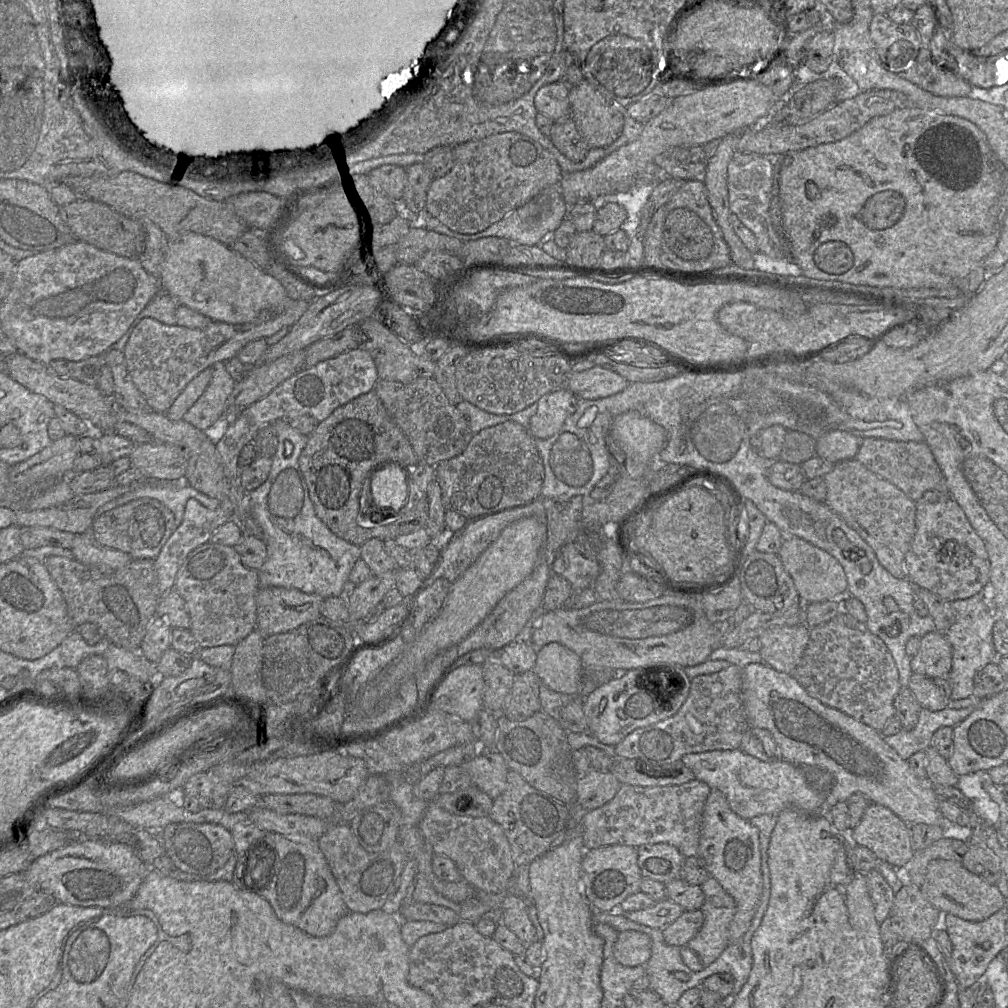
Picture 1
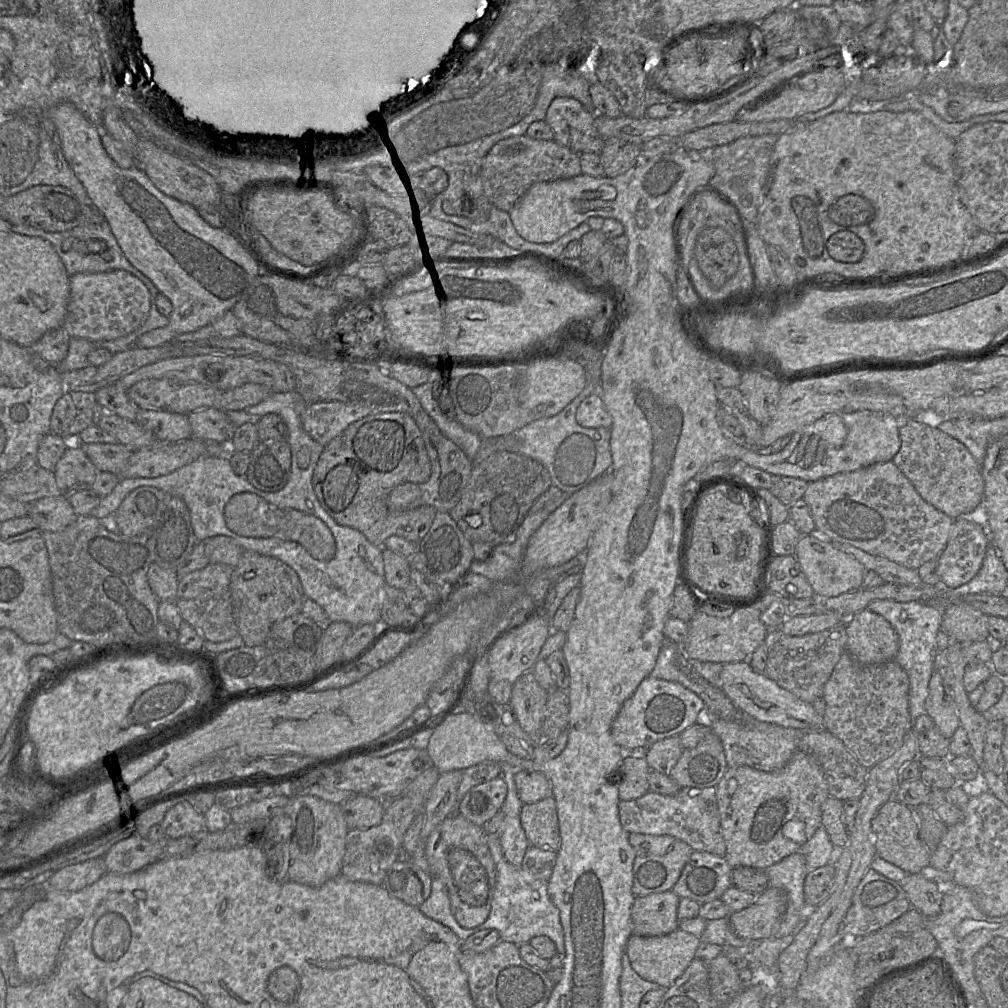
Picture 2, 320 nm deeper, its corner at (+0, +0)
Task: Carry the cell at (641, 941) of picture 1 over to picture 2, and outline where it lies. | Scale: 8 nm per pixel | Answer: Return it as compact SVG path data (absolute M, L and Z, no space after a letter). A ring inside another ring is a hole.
M677 929L662 936L644 937L632 934L627 942L627 953L632 968L647 981L657 983L662 988L669 988L684 973L700 945L700 938Z

